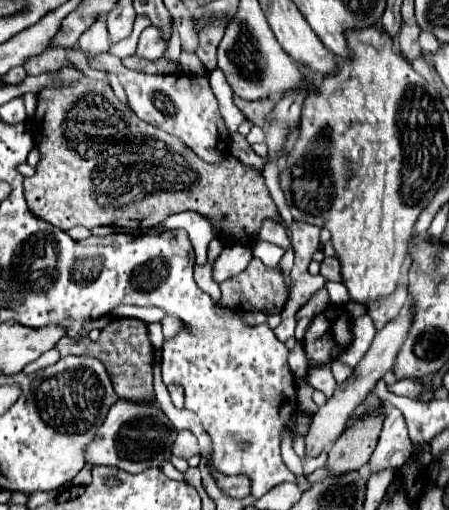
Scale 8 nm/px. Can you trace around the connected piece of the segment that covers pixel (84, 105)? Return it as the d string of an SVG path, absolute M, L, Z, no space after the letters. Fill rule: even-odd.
M80 77L68 85L40 89L32 137L40 149L40 161L36 175L24 179L26 203L36 217L62 231L76 225L150 229L168 215L196 211L210 221L218 239L228 243L252 241L262 221L278 215L258 171L240 165L232 155L216 165L202 161L178 137L140 121L114 95L108 81ZM140 167L142 181L132 181L130 173L138 175Z

